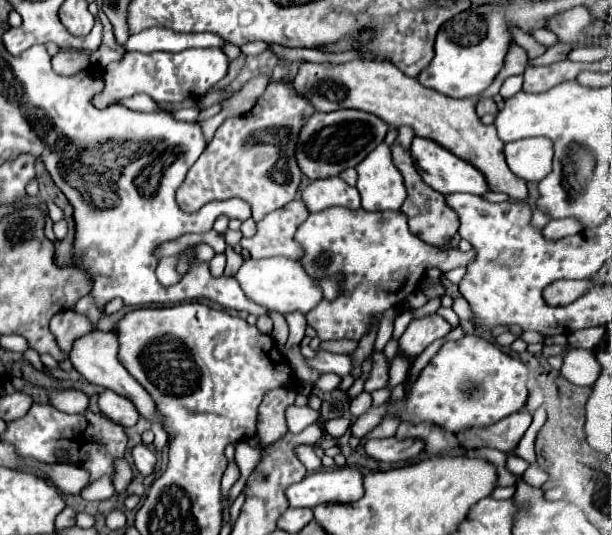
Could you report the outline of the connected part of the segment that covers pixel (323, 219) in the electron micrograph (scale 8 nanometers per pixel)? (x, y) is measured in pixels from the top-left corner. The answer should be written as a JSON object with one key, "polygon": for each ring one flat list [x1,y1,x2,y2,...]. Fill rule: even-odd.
{"polygon":[[327,208,309,214,309,218,297,228,295,240,305,248,301,264,315,280,337,272,345,274,339,298,333,302,323,300,307,314,307,324,319,332,317,336,321,340,359,340,361,334,367,332,371,318,381,320,385,310,393,308,395,302,407,300,407,296,419,288,427,268,435,266,441,272,449,272,459,266,469,266,477,256,475,250,435,250,433,246,427,246,411,234,407,216,399,210,367,212,363,208]]}

